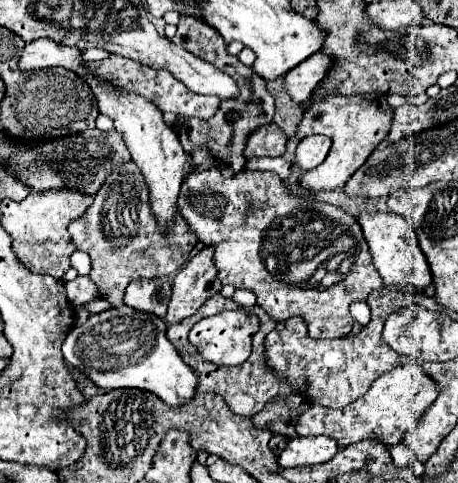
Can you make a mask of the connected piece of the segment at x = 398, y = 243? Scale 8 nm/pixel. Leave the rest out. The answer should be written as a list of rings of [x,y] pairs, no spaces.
[[[362,211],[358,215],[358,223],[362,225],[364,237],[368,241],[374,267],[386,285],[406,285],[408,279],[412,279],[412,283],[422,291],[432,285],[432,273],[428,267],[428,261],[426,257],[422,257],[418,237],[406,217],[394,215],[394,213],[380,213],[380,211],[376,213]]]

